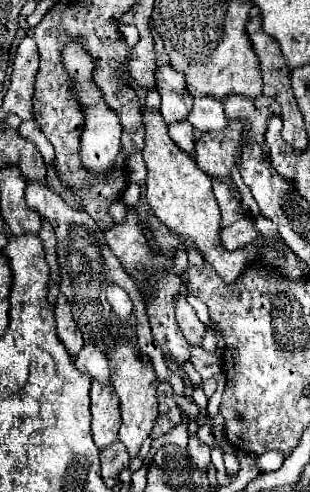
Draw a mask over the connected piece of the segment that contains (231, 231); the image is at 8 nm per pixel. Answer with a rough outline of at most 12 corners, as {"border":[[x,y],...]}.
{"border":[[239,220],[221,232],[227,250],[257,240],[253,222]]}

